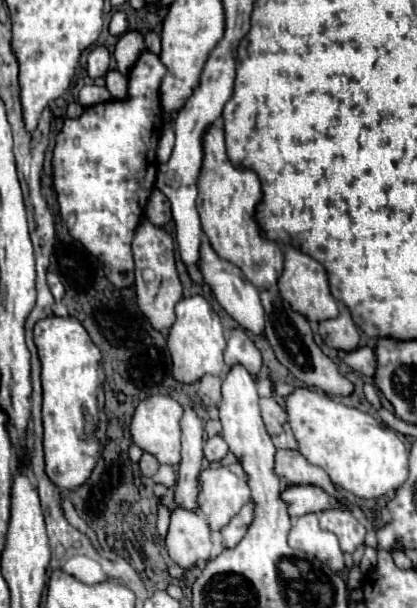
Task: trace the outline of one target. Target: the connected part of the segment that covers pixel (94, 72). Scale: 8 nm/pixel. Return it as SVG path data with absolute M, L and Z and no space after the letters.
M94 47L88 55L88 65L86 65L86 71L92 79L96 77L104 77L108 73L108 67L110 67L110 53L106 47Z

